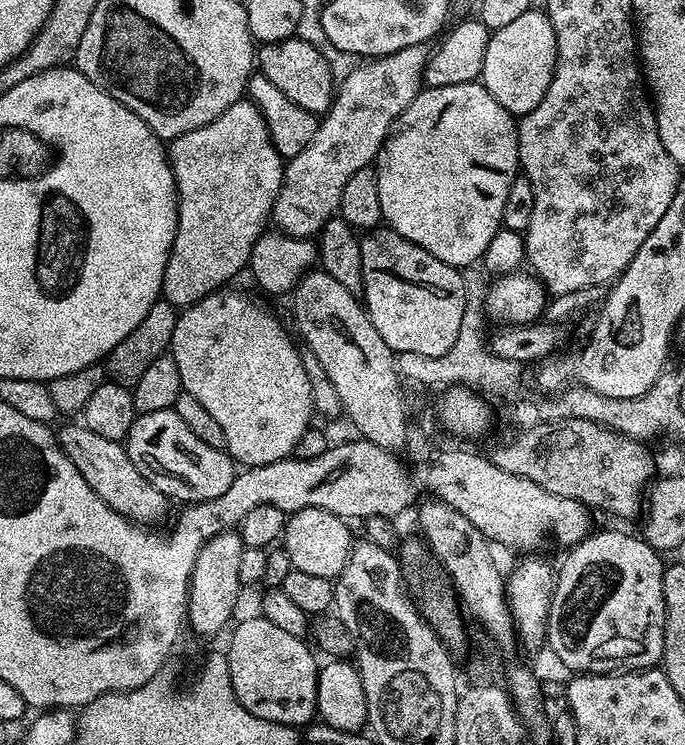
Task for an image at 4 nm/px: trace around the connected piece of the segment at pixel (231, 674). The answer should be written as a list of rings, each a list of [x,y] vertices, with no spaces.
[[[253,614],[238,624],[231,629],[226,651],[228,677],[237,702],[250,710],[250,714],[275,724],[313,723],[318,698],[317,653],[307,643],[304,645],[300,636],[286,634],[286,630],[274,626],[265,616]]]

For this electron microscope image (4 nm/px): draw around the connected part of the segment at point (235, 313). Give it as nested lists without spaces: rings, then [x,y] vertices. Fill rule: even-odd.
[[[211,292],[177,315],[170,354],[178,362],[184,391],[194,394],[226,433],[226,451],[237,465],[257,468],[287,460],[295,453],[298,438],[309,428],[314,409],[310,378],[302,366],[297,341],[288,337],[276,316],[240,292]]]

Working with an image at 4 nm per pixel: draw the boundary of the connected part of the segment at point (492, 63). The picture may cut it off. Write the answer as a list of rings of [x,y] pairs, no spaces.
[[[530,10],[507,26],[495,29],[488,37],[486,46],[486,62],[480,71],[485,90],[505,110],[519,118],[524,116],[542,98],[546,98],[546,90],[552,81],[556,69],[556,39],[554,26],[550,22],[547,11]]]

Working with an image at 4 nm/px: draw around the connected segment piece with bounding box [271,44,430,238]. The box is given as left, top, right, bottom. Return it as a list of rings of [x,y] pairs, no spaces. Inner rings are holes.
[[[423,44],[406,46],[389,56],[377,56],[367,62],[357,63],[360,65],[341,84],[339,81],[332,97],[332,105],[317,123],[314,138],[306,146],[306,150],[287,161],[284,181],[271,214],[271,219],[274,224],[276,220],[275,227],[279,231],[286,236],[312,238],[324,227],[324,223],[333,219],[334,213],[339,209],[346,182],[357,170],[369,167],[379,157],[392,125],[422,91],[424,68],[428,65],[429,55],[429,49]]]

